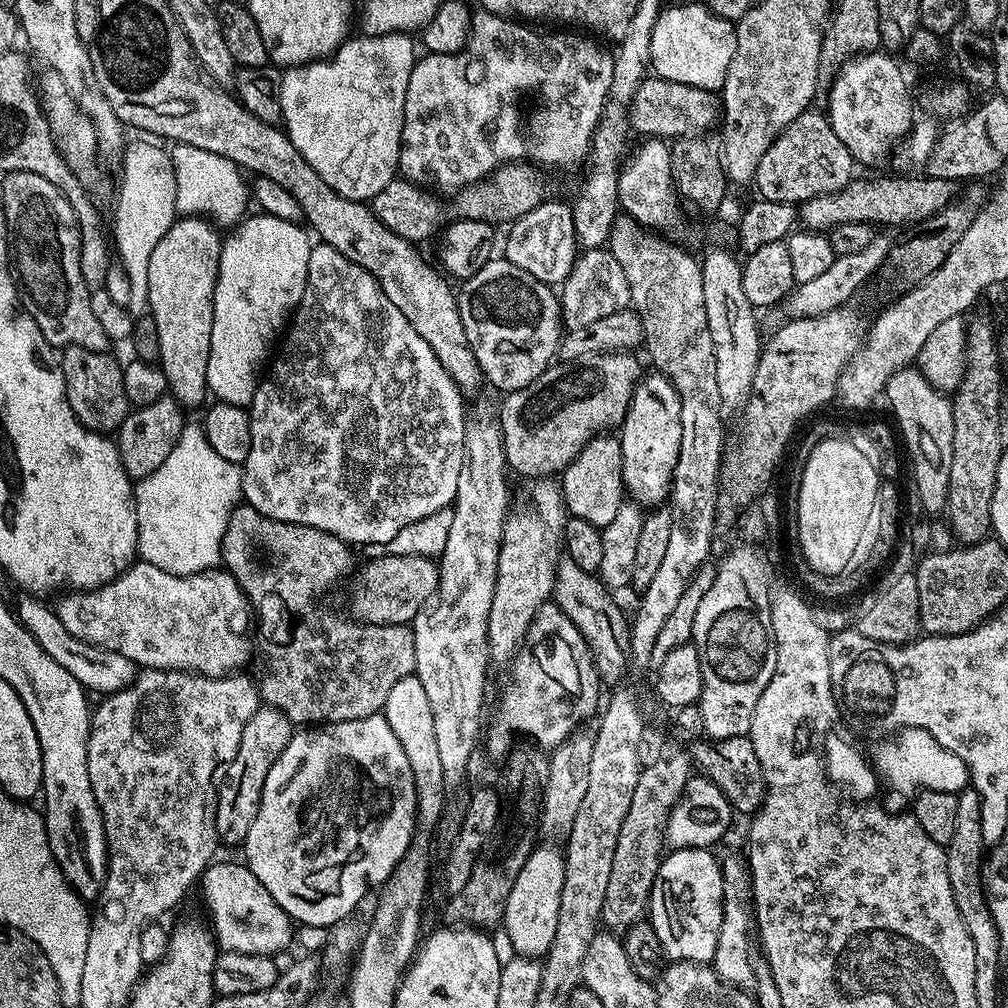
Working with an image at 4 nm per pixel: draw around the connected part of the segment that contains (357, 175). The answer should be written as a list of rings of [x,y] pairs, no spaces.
[[[392,32],[389,36],[366,36],[361,35],[360,40],[345,39],[344,43],[327,58],[313,60],[310,64],[297,64],[295,68],[287,69],[280,77],[280,118],[283,131],[290,142],[318,170],[318,178],[326,182],[326,186],[333,188],[338,195],[351,200],[370,202],[378,190],[390,186],[392,180],[397,179],[400,167],[400,139],[402,138],[402,126],[404,125],[404,107],[406,106],[406,86],[410,82],[412,67],[416,65],[418,51],[412,45],[413,37],[403,32]]]

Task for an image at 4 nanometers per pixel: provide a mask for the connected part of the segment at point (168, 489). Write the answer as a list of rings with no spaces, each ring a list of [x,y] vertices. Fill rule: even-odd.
[[[185,423],[166,462],[135,485],[138,556],[172,575],[188,576],[221,563],[220,543],[233,508],[241,503],[241,465],[214,452],[199,423]]]

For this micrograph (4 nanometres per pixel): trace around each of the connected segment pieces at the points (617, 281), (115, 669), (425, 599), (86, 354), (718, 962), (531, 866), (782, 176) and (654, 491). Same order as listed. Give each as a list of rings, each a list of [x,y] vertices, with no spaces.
[[[607,247],[588,248],[577,257],[559,289],[558,299],[560,319],[565,329],[587,326],[590,322],[598,322],[598,318],[610,318],[610,314],[618,314],[632,302],[630,282],[626,282],[626,274],[622,266],[618,266],[618,258],[614,258]]]
[[[32,594],[21,595],[20,605],[15,605],[14,611],[26,630],[50,654],[50,658],[57,662],[58,666],[65,667],[89,693],[97,696],[112,695],[126,688],[133,683],[138,675],[137,663],[122,654],[106,650],[96,645],[90,645],[66,631],[62,626],[57,613],[43,604],[43,599]]]
[[[383,555],[363,568],[352,592],[351,615],[364,624],[409,625],[439,589],[439,565],[427,556]]]
[[[73,344],[63,349],[59,361],[64,375],[64,393],[70,402],[70,410],[74,410],[78,422],[82,422],[82,426],[92,432],[115,433],[130,411],[126,386],[122,386],[124,370],[121,361],[116,361],[108,352],[86,350]]]
[[[728,856],[722,860],[723,891],[724,891],[724,921],[718,930],[718,942],[710,964],[715,968],[717,976],[725,985],[733,989],[744,988],[753,983],[755,978],[754,957],[754,912],[750,903],[750,877],[747,865],[743,859]]]
[[[537,847],[528,855],[518,878],[512,883],[504,903],[502,929],[512,943],[512,952],[529,958],[540,958],[547,953],[558,930],[558,914],[564,885],[564,858],[552,848]]]
[[[816,111],[798,114],[798,118],[778,134],[770,150],[762,154],[762,162],[758,162],[754,177],[754,185],[760,191],[757,192],[759,199],[799,206],[810,198],[837,192],[853,179],[854,161],[850,150],[846,150],[842,138],[834,134],[827,115]]]
[[[653,371],[651,375],[641,375],[636,383],[628,413],[618,429],[618,439],[622,446],[624,490],[641,506],[660,506],[669,499],[672,471],[682,446],[682,410],[678,394],[661,372]]]

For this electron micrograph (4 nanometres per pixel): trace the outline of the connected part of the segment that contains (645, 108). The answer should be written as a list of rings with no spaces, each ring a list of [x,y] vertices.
[[[652,74],[638,86],[628,105],[628,122],[633,133],[645,132],[643,135],[648,138],[704,134],[712,124],[712,108],[719,109],[721,104],[721,97],[715,92],[707,92],[698,86],[686,86],[682,82],[670,82]]]

